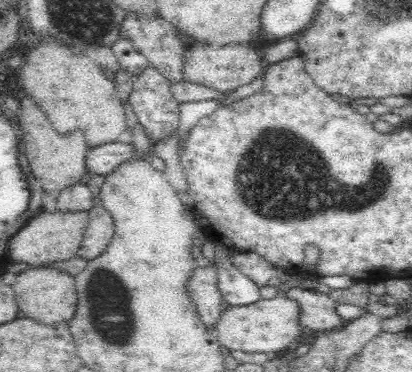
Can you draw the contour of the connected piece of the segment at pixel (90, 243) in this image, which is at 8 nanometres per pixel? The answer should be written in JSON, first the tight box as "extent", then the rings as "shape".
{"extent":[78,204,114,261],"shape":[[[101,204],[88,211],[89,222],[84,239],[78,251],[78,256],[90,261],[98,257],[111,242],[114,235],[114,220],[112,215]]]}

